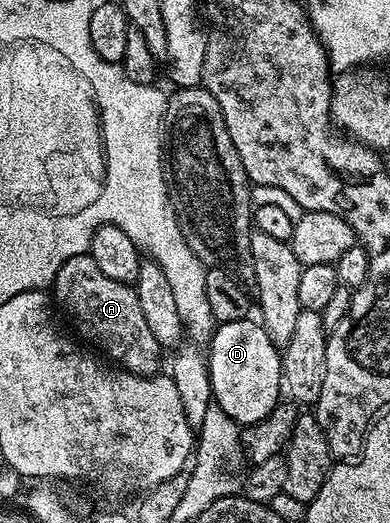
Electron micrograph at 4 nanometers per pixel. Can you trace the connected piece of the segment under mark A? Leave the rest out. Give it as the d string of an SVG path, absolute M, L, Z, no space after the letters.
M90 253L78 254L61 264L53 283L53 298L58 309L67 313L76 332L85 341L92 342L100 350L100 355L108 354L112 358L108 359L116 367L139 374L142 378L160 373L161 347L157 344L157 336L153 336L149 323L145 321L141 304L137 304L134 285L105 276Z

